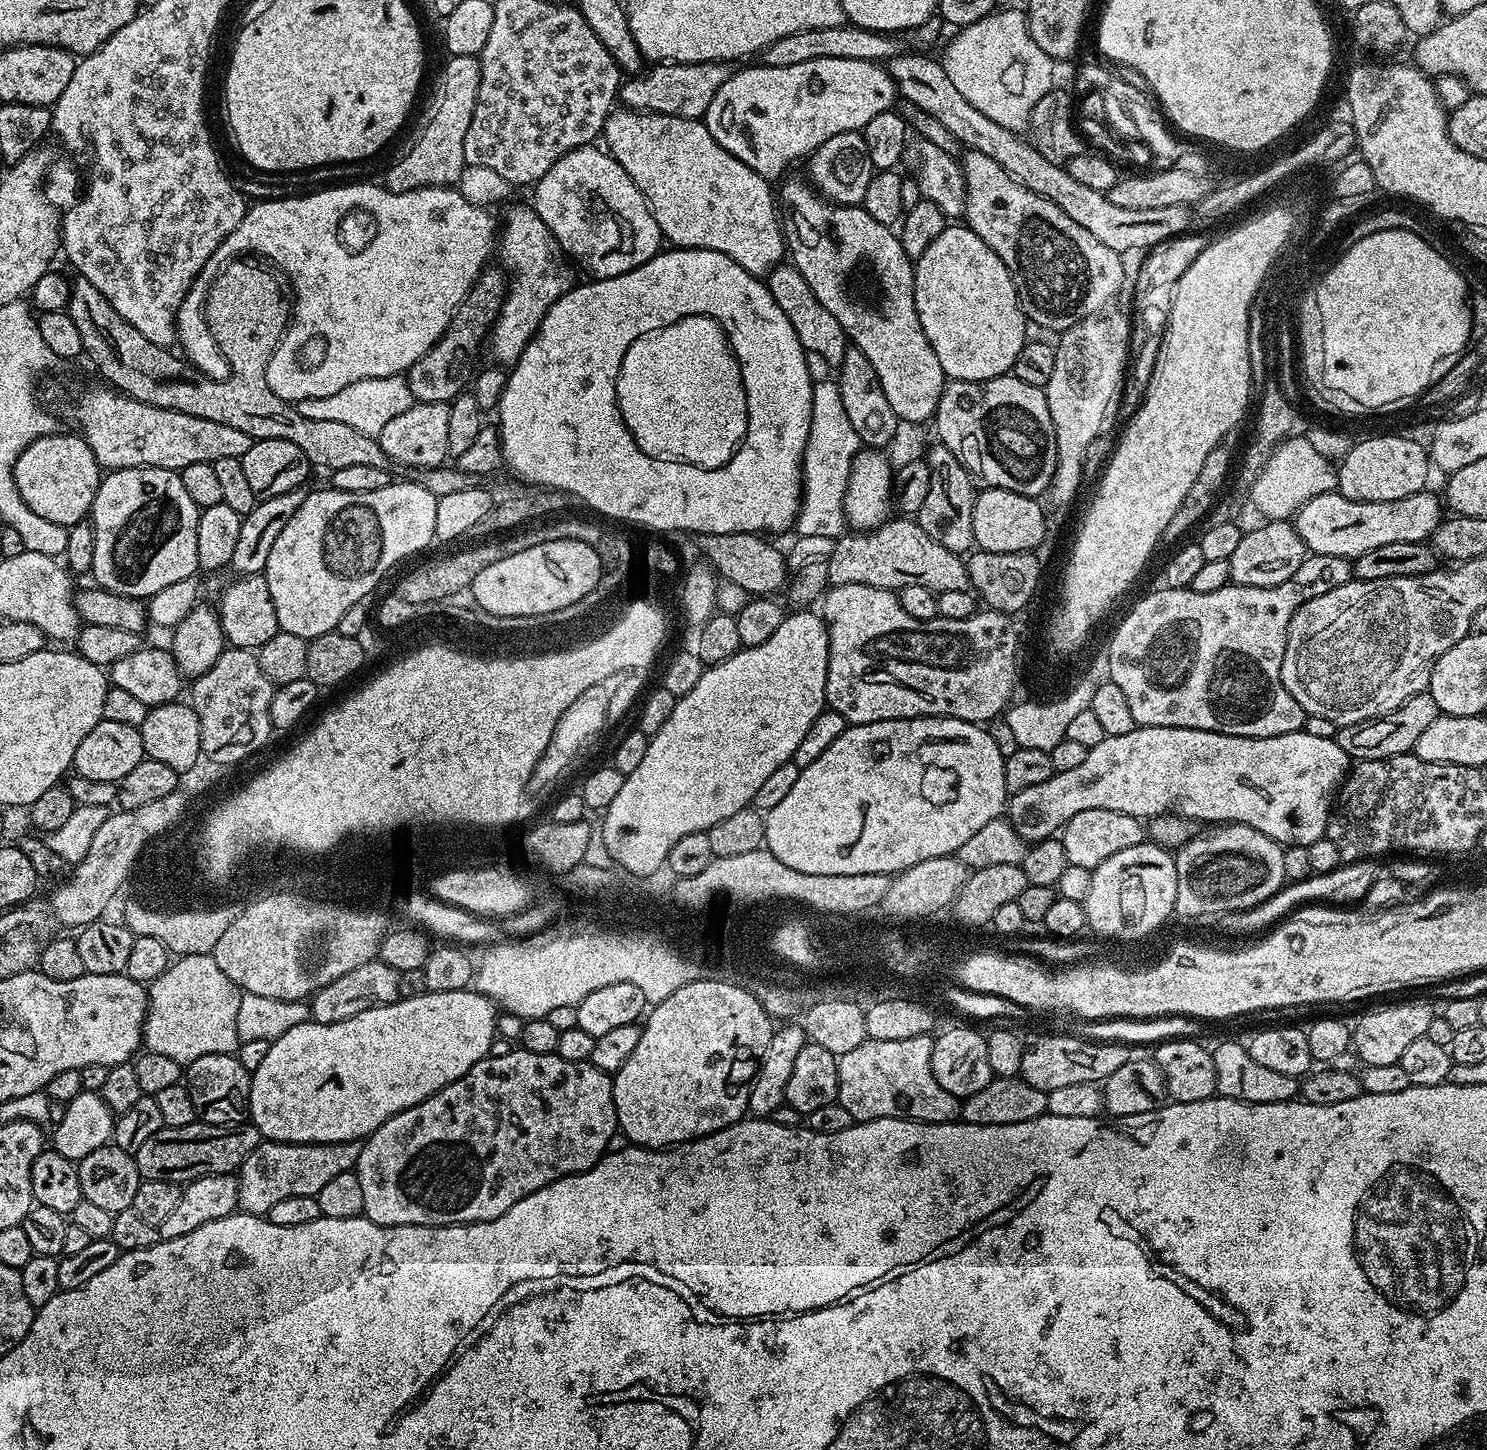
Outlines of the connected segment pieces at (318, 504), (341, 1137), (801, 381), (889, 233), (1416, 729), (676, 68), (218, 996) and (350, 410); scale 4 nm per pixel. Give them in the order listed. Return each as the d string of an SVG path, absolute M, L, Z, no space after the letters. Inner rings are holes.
M389 482L382 486L382 490L369 490L362 494L354 494L350 490L338 490L331 486L320 488L317 492L309 491L304 497L302 506L294 510L294 518L286 522L282 534L274 541L274 547L270 549L270 559L267 560L262 575L266 578L266 586L270 586L270 598L274 598L274 614L278 614L278 626L280 631L298 634L298 638L303 640L313 640L327 632L335 632L342 614L354 606L354 602L369 599L373 594L372 591L380 584L380 579L391 570L395 564L403 562L407 556L412 556L415 552L420 552L428 543L433 543L436 531L434 530L434 514L436 513L436 502L438 497L434 495L423 483L417 484L396 484Z
M475 990L426 991L418 998L401 998L392 1004L378 1006L374 1010L362 1010L362 1014L354 1014L354 1018L346 1018L342 1022L333 1024L305 1022L294 1026L294 1030L286 1030L286 1034L282 1034L282 1038L269 1043L262 1066L258 1066L258 1070L252 1073L250 1122L260 1132L263 1139L277 1140L283 1144L337 1144L351 1140L363 1141L394 1114L398 1114L410 1106L418 1106L418 1102L422 1102L438 1090L450 1086L450 1082L461 1080L466 1074L466 1070L470 1070L470 1066L474 1066L489 1055L492 1050L492 1042L498 1036L496 1015L498 1015L496 1005L487 1000L481 992Z
M672 246L672 247L669 247L669 248L668 248L668 249L667 249L667 250L661 250L661 251L659 251L659 252L657 252L657 253L656 253L656 255L655 255L655 256L651 256L651 257L650 257L650 259L649 259L649 260L648 260L648 261L647 261L647 262L645 262L645 263L644 263L644 264L643 264L643 265L642 265L642 266L638 266L638 267L637 267L637 268L635 268L635 269L634 269L634 270L630 270L630 271L629 271L629 272L627 272L627 273L626 273L626 274L618 274L618 275L617 275L617 276L606 276L606 277L603 277L603 278L596 278L596 279L593 279L593 280L592 280L592 281L591 281L591 282L592 282L592 283L593 283L593 284L580 284L580 283L577 283L577 284L576 284L576 285L575 285L575 286L573 286L573 288L572 288L572 289L571 289L571 290L570 290L570 291L569 291L569 292L564 292L564 293L563 293L563 294L562 294L562 295L560 295L560 296L559 296L559 297L558 297L558 298L557 298L557 299L556 299L556 301L555 301L555 302L554 302L554 306L550 306L550 310L549 310L549 311L548 311L548 313L546 313L546 314L545 314L545 315L544 315L544 317L543 317L543 318L542 318L542 322L541 322L541 323L540 323L540 325L539 325L539 326L538 326L538 330L537 330L537 331L536 331L536 333L535 333L535 334L533 334L533 335L532 335L532 341L530 341L530 342L529 342L529 344L528 344L528 345L527 345L527 346L526 346L526 350L522 350L522 354L521 354L521 355L520 355L520 357L519 357L519 358L517 358L517 359L516 359L516 362L515 362L515 364L513 364L513 365L511 365L511 368L510 368L510 371L509 371L509 372L508 372L508 381L507 381L507 382L506 382L506 386L505 386L505 387L504 387L504 389L503 389L503 390L502 390L502 398L501 398L501 399L500 399L500 402L499 402L499 404L497 404L497 405L496 405L496 407L495 407L495 409L494 409L494 412L495 412L495 415L497 415L497 414L498 414L498 415L500 415L500 424L499 424L499 423L498 423L498 435L499 435L499 437L500 437L500 455L501 455L501 457L502 457L502 460L503 460L503 463L504 463L504 464L505 464L505 465L506 465L506 468L509 468L509 470L510 470L510 471L512 471L512 472L513 472L513 474L514 474L514 475L516 475L516 476L517 476L517 478L518 478L518 479L520 479L520 480L525 480L525 482L526 482L526 483L528 483L528 484L532 484L532 485L528 485L528 486L535 486L535 487L536 487L536 488L537 488L537 489L556 489L556 490L558 490L558 491L560 491L560 492L566 492L566 493L568 493L568 495L569 495L569 496L570 496L570 497L572 497L572 498L575 498L575 499L576 499L576 500L577 500L577 501L578 501L578 499L580 499L580 500L581 500L581 502L582 502L582 503L584 503L584 504L589 504L589 506L590 506L590 507L592 507L592 508L593 508L593 510L594 510L594 511L596 511L596 512L601 512L601 514L602 514L602 515L604 515L604 516L609 516L609 518L610 518L610 519L612 519L612 520L625 520L625 522L626 522L626 523L628 523L628 524L641 524L641 526L642 526L642 527L644 527L644 528L653 528L653 530L654 530L654 531L656 531L656 532L692 532L692 533L691 533L691 534L699 534L699 533L701 533L701 532L705 532L705 533L706 533L706 534L734 534L734 533L735 533L735 532L754 532L754 533L757 533L757 534L760 534L760 533L764 533L764 534L772 534L772 533L768 533L768 532L784 532L784 531L786 531L786 530L787 530L787 528L788 528L788 531L789 531L789 529L791 529L791 528L792 528L792 527L793 527L793 525L795 525L795 522L796 522L796 515L797 515L797 514L798 514L798 510L799 510L799 509L800 509L800 498L801 498L801 495L802 495L802 493L803 493L803 491L804 491L804 451L805 451L805 450L806 450L806 438L807 438L807 437L808 437L808 435L809 435L809 434L810 434L810 418L811 418L811 417L812 417L812 386L813 386L813 382L812 382L812 379L811 379L811 378L810 378L810 370L806 370L806 352L805 352L805 351L804 351L804 347L803 347L803 346L802 346L802 342L798 342L798 334L794 334L794 326L790 326L790 318L786 318L786 314L782 314L782 309L781 309L781 308L780 308L780 307L778 307L778 302L774 302L774 298L773 298L773 297L772 297L772 295L771 295L771 294L770 294L770 290L769 290L769 289L768 289L768 285L767 285L767 283L765 283L765 281L764 281L764 280L763 280L763 279L761 279L761 277L759 277L759 276L751 276L751 274L749 274L749 273L748 273L748 272L747 272L747 271L746 271L746 270L742 270L742 266L738 266L738 262L734 262L734 258L730 258L730 257L729 257L729 256L727 256L727 255L726 255L726 254L718 254L718 250L706 250L706 249L705 249L705 248L678 248L678 247L675 247L675 246ZM680 312L716 312L716 316L720 316L720 320L724 320L724 324L728 324L728 332L732 332L732 340L736 340L736 344L735 344L735 345L734 345L734 346L733 346L733 347L732 347L732 352L740 352L740 363L742 363L742 365L743 365L743 369L742 369L742 370L743 370L743 372L744 372L744 376L743 376L743 377L742 377L742 382L743 382L743 383L744 383L744 385L745 385L745 386L746 386L746 398L747 398L747 399L748 399L748 413L749 413L749 414L750 414L750 422L749 422L749 423L748 423L748 429L747 429L747 430L746 430L746 438L745 438L745 439L744 439L744 445L743 445L743 446L742 446L742 451L740 451L740 452L739 452L739 454L737 454L737 456L736 456L736 460L735 460L735 462L730 462L730 466L729 466L729 468L723 468L723 470L721 470L721 471L713 471L713 472L712 472L712 473L711 473L711 474L710 474L710 473L708 473L708 472L696 472L696 471L695 471L695 470L693 470L693 469L686 469L686 468L679 468L679 466L669 466L669 465L668 465L668 464L666 464L666 465L665 465L665 464L660 464L660 463L659 463L659 462L653 462L653 460L650 460L650 459L647 459L647 458L646 458L646 457L645 457L645 455L643 455L643 454L642 454L642 452L641 452L641 451L640 451L640 450L638 450L638 449L637 449L637 447L636 447L636 446L632 446L632 445L630 445L630 444L628 444L628 443L627 443L627 442L626 442L626 434L625 434L625 432L624 432L624 428L621 428L621 423L619 423L619 422L618 422L618 421L617 421L617 420L616 420L616 407L613 407L613 379L614 379L614 378L615 378L615 377L616 377L616 367L617 367L617 365L618 365L618 363L619 363L619 362L620 362L620 358L621 358L621 353L623 353L623 352L624 352L624 350L625 350L625 348L626 348L626 347L627 347L627 346L628 346L628 344L629 344L629 343L630 343L630 341L632 341L632 336L636 336L636 332L648 332L648 328L656 328L656 324L664 324L664 320L672 320L672 316L680 316Z
M788 180L781 188L778 188L778 200L782 205L782 231L786 237L786 248L790 253L791 264L800 271L802 278L806 278L806 283L810 286L810 290L814 290L814 298L818 298L818 302L822 302L822 306L826 306L826 310L830 310L830 314L834 314L834 318L838 318L838 326L842 326L842 330L848 335L849 341L855 348L862 350L862 354L866 354L866 358L870 358L870 366L874 366L874 374L878 374L878 382L882 386L882 394L886 394L890 407L894 410L897 418L906 422L920 424L931 421L936 415L936 407L942 398L946 377L942 366L938 362L938 354L934 354L934 350L922 330L922 322L918 322L918 310L914 306L914 274L916 270L913 257L908 256L906 250L902 250L899 235L889 225L882 222L874 222L874 218L870 218L870 214L866 214L863 206L833 204L832 201L825 200L812 187L811 183L801 180Z
M1427 690L1414 694L1398 710L1385 716L1375 716L1372 720L1363 720L1357 724L1346 724L1335 733L1334 739L1342 746L1344 753L1353 761L1381 760L1395 756L1407 756L1413 751L1418 738L1434 723L1434 718L1441 716L1438 702Z
M723 60L701 64L660 62L625 79L621 83L618 100L623 107L632 108L636 112L657 112L667 116L700 120L710 102L714 102L718 86L722 86L722 82L730 79L733 71L733 65Z
M190 954L173 959L148 988L143 1047L154 1054L166 1054L166 1058L174 1058L182 1066L193 1064L206 1054L235 1053L242 1043L238 1038L240 1003L242 989L222 974L211 955Z
M403 375L386 378L362 378L362 382L350 382L338 394L330 394L326 398L306 398L295 401L295 407L303 418L314 418L315 421L337 421L349 425L362 434L379 438L382 429L392 419L398 418L405 410L410 410L414 403L410 394L410 386Z

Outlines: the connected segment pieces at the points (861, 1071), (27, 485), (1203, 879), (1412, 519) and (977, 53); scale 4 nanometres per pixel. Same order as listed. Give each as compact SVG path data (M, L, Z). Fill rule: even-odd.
M933 1037L898 1038L898 1042L864 1040L862 1046L836 1061L838 1102L850 1110L853 1121L898 1118L923 1124L950 1124L961 1115L961 1101L942 1090L930 1066Z
M60 435L43 436L30 442L14 466L14 478L22 502L26 502L34 514L46 518L46 522L71 526L81 523L91 513L102 469L83 436Z
M1221 823L1213 832L1193 835L1192 839L1175 849L1176 869L1178 870L1178 894L1176 895L1175 915L1189 916L1196 920L1199 916L1211 918L1220 912L1234 910L1250 910L1250 906L1258 906L1258 902L1266 902L1286 881L1286 869L1282 866L1284 848L1274 838L1262 834L1245 824Z
M1337 490L1310 498L1297 510L1294 523L1309 553L1355 558L1390 542L1427 541L1440 525L1440 508L1441 497L1431 490L1394 498L1394 502L1354 502Z
M1012 8L1000 11L993 10L986 18L959 29L957 36L943 45L942 63L950 82L954 82L974 110L982 110L998 126L1020 132L1027 129L1034 106L1054 87L1054 61L1034 42L1023 11L1015 12Z

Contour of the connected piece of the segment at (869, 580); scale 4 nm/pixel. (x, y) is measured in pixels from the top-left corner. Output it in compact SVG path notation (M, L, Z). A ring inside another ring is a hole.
M889 518L879 528L849 531L839 537L832 556L827 558L828 583L861 584L899 590L906 586L926 586L937 594L946 590L969 590L968 565L959 552L946 550L934 542L912 518Z

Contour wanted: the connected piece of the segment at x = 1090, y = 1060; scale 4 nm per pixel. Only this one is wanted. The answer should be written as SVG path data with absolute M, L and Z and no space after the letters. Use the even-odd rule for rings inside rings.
M1040 1036L1037 1040L1028 1040L1022 1054L1020 1079L1030 1086L1048 1093L1058 1090L1058 1086L1070 1086L1074 1082L1095 1084L1108 1079L1118 1066L1126 1066L1130 1059L1130 1048L1125 1043L1099 1043L1073 1036Z

